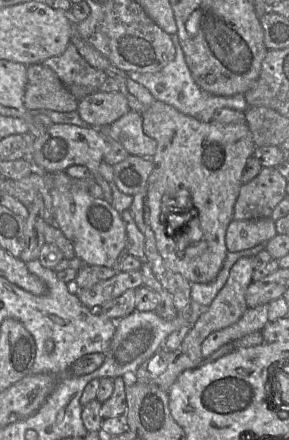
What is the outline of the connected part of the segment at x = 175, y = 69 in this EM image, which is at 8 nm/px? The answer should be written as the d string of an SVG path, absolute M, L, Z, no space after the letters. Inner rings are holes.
M171 35L176 54L172 62L156 73L139 73L126 71L129 78L146 87L156 100L173 106L179 112L196 118L196 115L205 109L217 110L230 108L243 112L248 108L248 103L243 94L234 96L216 96L201 89L194 81L191 71L186 63L184 52L177 35Z

